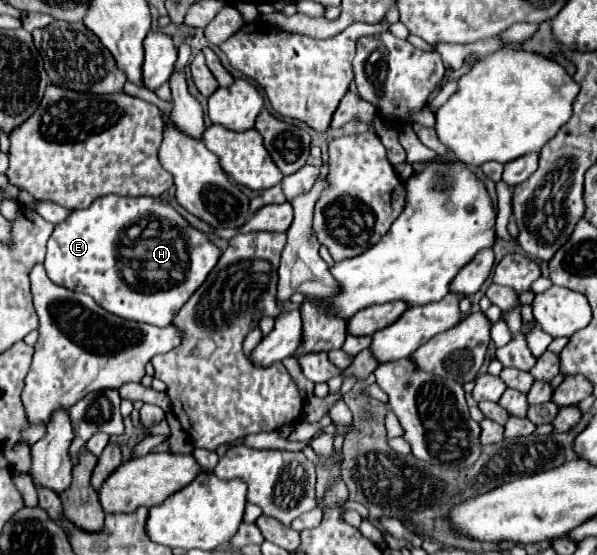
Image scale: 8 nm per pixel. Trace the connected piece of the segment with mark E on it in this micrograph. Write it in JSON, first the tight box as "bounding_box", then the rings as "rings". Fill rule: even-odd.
{"bounding_box":[44,195,220,327],"rings":[[[104,195],[104,197],[98,197],[88,209],[72,211],[62,223],[58,223],[54,227],[54,233],[48,239],[48,251],[46,251],[44,267],[46,267],[48,277],[54,283],[58,283],[58,285],[62,285],[70,291],[80,291],[80,293],[94,297],[94,301],[98,301],[98,305],[102,305],[106,311],[110,311],[118,317],[130,319],[130,321],[140,321],[140,323],[150,323],[150,325],[156,325],[156,327],[166,327],[166,325],[170,325],[174,315],[182,309],[182,305],[192,297],[192,293],[206,281],[208,273],[218,263],[218,257],[220,257],[220,249],[208,239],[208,235],[194,229],[184,217],[180,217],[180,213],[174,211],[174,207],[168,201],[162,201],[160,197]],[[162,219],[170,221],[170,225],[178,227],[178,229],[170,229],[170,225],[162,225]],[[136,223],[142,225],[142,229],[158,229],[158,233],[174,233],[174,237],[178,237],[178,241],[186,241],[186,245],[182,245],[182,253],[188,251],[188,255],[190,255],[190,257],[186,257],[186,261],[190,261],[188,269],[186,269],[186,265],[182,265],[182,277],[186,277],[186,281],[182,281],[182,283],[178,283],[170,289],[158,289],[158,293],[138,293],[138,289],[132,289],[126,283],[126,277],[122,277],[122,253],[126,253],[126,245],[122,245],[122,241],[126,241],[124,237],[128,233],[128,227],[132,227]]]}

